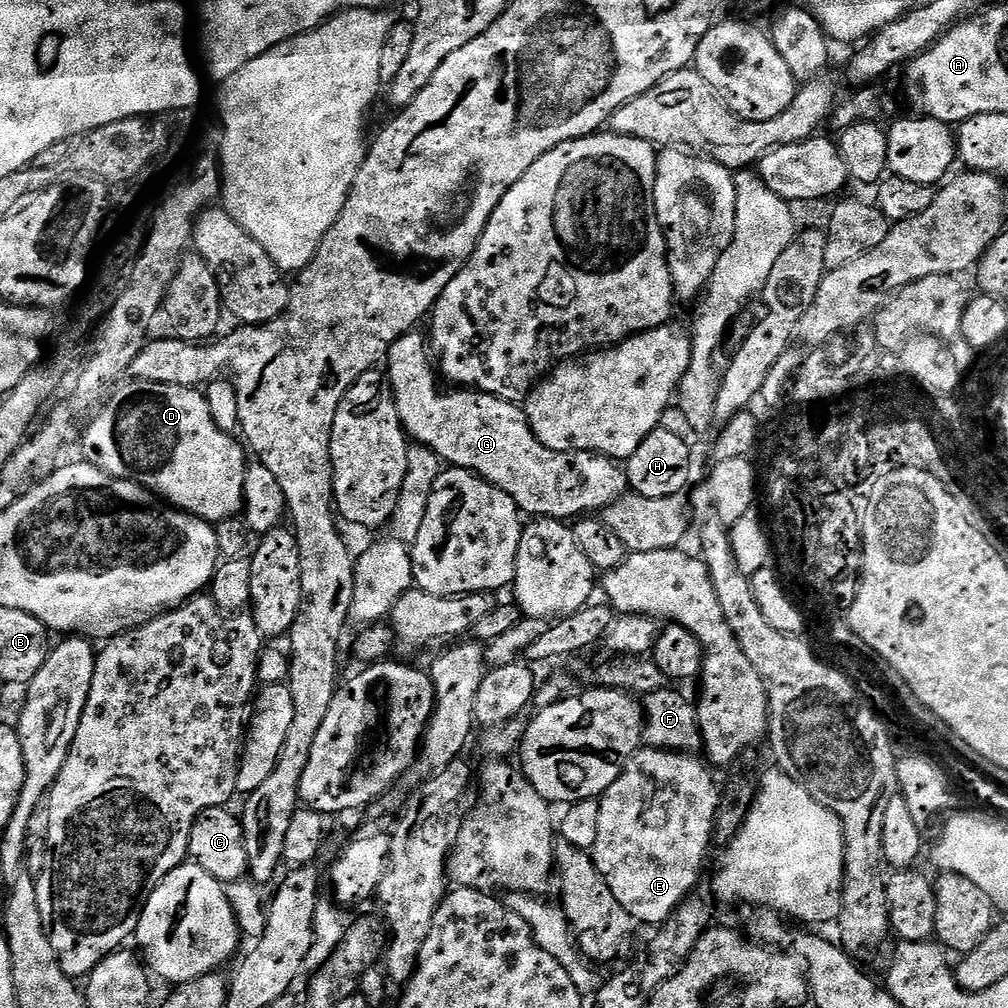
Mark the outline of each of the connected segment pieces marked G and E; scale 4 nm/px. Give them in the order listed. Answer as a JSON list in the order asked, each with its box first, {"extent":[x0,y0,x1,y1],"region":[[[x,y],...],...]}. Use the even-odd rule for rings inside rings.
[{"extent":[386,330,629,521],"region":[[[420,330],[407,332],[392,344],[387,354],[386,377],[396,399],[398,418],[404,431],[417,445],[428,448],[445,465],[465,468],[482,477],[498,490],[510,494],[521,513],[532,518],[571,521],[585,514],[596,514],[622,498],[629,491],[628,473],[617,461],[590,452],[555,452],[547,448],[534,434],[520,404],[512,404],[479,390],[448,390],[440,392],[441,381],[430,355],[430,344]]]},{"extent":[591,747,722,926],"region":[[[641,747],[640,751],[624,765],[620,772],[620,777],[604,791],[603,796],[599,797],[600,813],[598,814],[598,842],[594,842],[591,850],[591,858],[598,866],[598,874],[606,878],[606,886],[610,886],[614,898],[626,906],[626,910],[632,915],[633,921],[651,926],[659,926],[672,915],[684,899],[692,892],[697,891],[700,880],[700,871],[704,868],[704,859],[708,856],[708,847],[714,844],[716,835],[716,815],[720,809],[720,798],[722,795],[721,785],[716,785],[716,780],[712,777],[713,769],[709,767],[703,759],[699,760],[699,755],[687,752],[670,752],[662,748]]]}]

